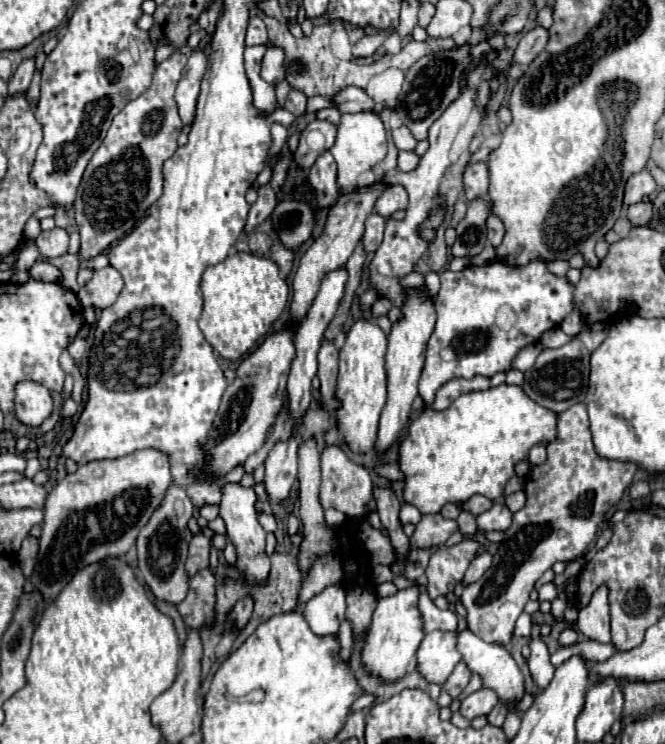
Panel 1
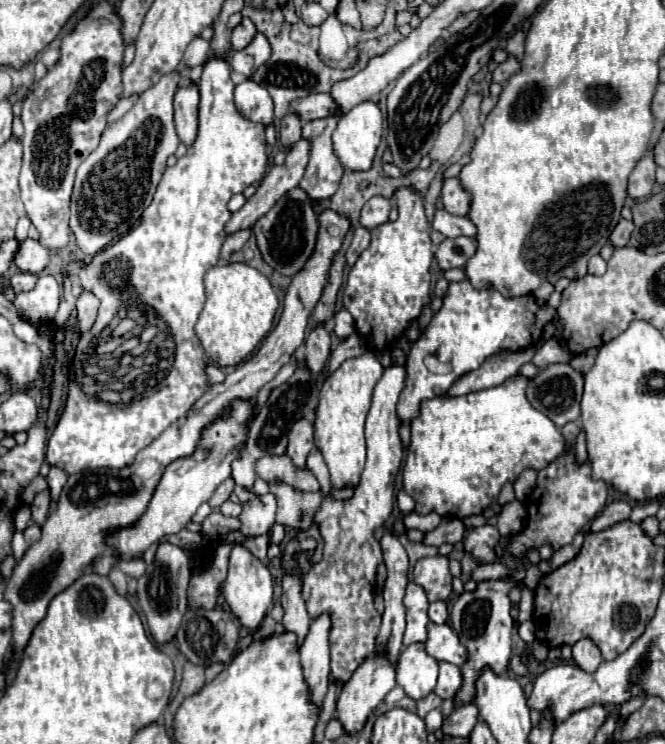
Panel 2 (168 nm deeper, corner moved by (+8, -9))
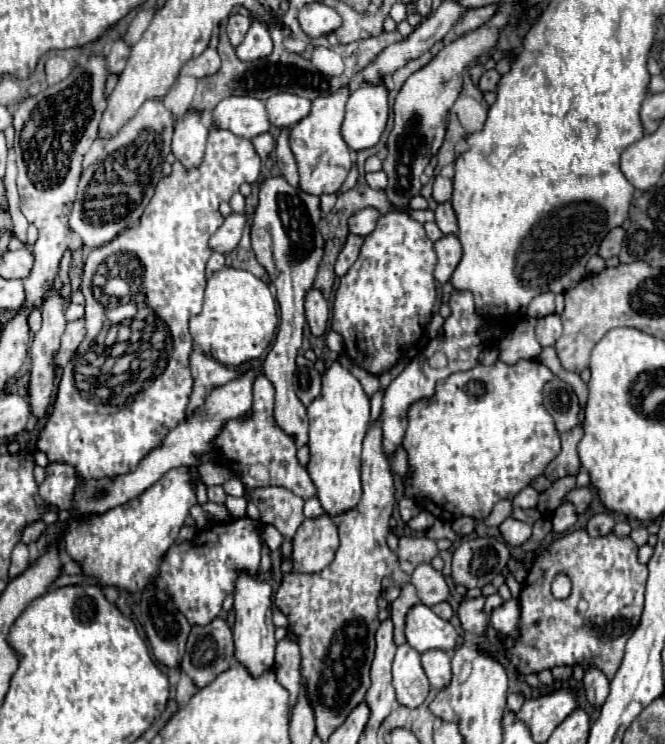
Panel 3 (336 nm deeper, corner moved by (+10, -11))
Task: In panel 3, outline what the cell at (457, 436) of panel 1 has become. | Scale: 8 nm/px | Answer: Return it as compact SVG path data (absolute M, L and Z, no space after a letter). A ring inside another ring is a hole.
M522 360L514 366L506 366L502 362L494 362L490 366L486 364L478 364L476 368L472 370L466 370L466 372L456 372L452 376L448 376L446 380L438 382L438 388L436 388L436 394L430 396L430 398L424 398L424 400L418 400L410 406L408 410L408 430L406 430L406 436L404 436L404 442L402 446L406 448L408 452L408 476L404 480L404 494L412 500L416 500L422 508L426 508L430 514L434 514L438 520L446 520L446 522L452 522L460 516L468 516L468 518L474 518L474 520L486 520L488 514L492 512L492 506L502 500L502 498L514 498L522 488L526 488L536 476L544 474L546 466L554 460L554 456L558 456L560 452L560 434L558 430L554 428L554 420L552 416L546 412L546 408L542 406L542 386L546 384L546 380L552 380L554 374L540 362L534 362L534 360Z

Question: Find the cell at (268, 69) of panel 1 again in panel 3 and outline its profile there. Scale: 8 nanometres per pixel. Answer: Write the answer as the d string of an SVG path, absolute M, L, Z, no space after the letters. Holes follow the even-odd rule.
M228 96L212 112L218 128L226 128L242 138L254 138L270 130L266 104L252 96Z

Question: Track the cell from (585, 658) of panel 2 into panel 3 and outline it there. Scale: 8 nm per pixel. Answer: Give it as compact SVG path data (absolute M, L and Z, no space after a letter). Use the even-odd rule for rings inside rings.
M588 666L584 672L584 688L586 688L586 696L590 700L592 706L602 706L606 696L608 696L608 678L604 676L602 670Z

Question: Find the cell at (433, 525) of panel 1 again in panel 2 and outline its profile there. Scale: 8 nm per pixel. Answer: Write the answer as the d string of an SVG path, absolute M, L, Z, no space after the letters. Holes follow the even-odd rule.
M444 518L442 524L436 530L426 534L424 544L432 544L432 546L440 546L444 542L456 544L456 542L460 542L464 538L464 534L466 534L466 526L464 526L462 520L458 520L458 518Z

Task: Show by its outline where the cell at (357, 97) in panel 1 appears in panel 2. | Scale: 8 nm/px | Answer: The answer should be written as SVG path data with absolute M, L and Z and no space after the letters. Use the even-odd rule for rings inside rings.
M310 94L308 98L300 98L300 102L292 102L292 112L302 122L310 122L316 118L324 118L332 112L338 112L338 108L330 94Z

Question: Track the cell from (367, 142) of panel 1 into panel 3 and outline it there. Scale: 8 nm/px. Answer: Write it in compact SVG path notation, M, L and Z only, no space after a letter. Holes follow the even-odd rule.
M362 82L348 98L346 120L342 124L342 138L348 144L348 148L354 152L368 150L378 144L378 140L386 128L386 120L388 120L388 92L386 92L384 84L370 86L370 84Z

